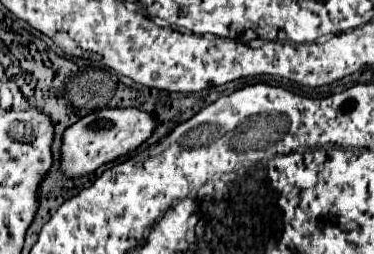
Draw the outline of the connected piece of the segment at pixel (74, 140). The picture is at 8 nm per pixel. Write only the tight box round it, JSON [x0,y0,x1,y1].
[62,108,156,176]

